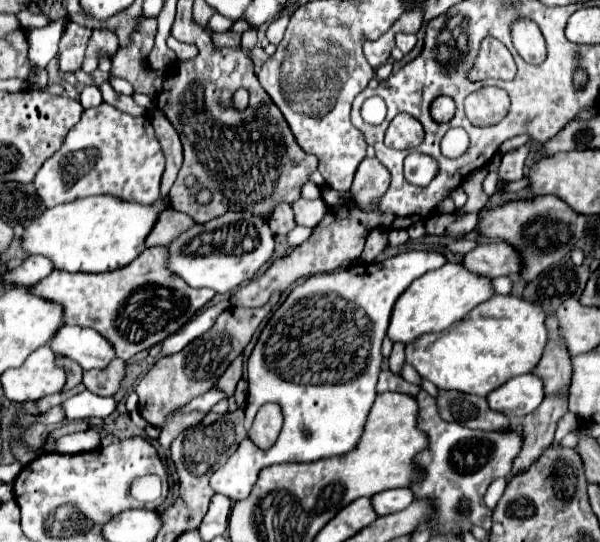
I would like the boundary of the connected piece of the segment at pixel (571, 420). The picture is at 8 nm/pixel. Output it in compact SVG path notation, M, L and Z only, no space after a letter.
M567 412L567 414L559 420L559 424L557 424L557 430L555 430L555 442L559 442L565 434L569 434L569 432L571 432L571 428L573 428L573 426L577 426L577 424L579 424L579 418L577 418L575 414Z

